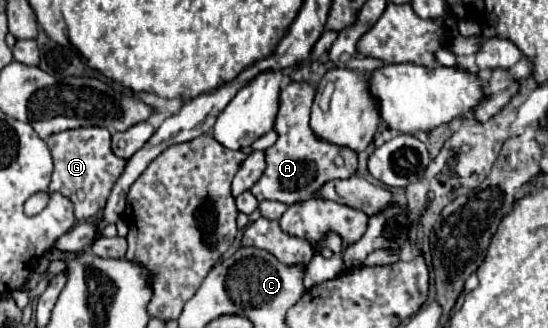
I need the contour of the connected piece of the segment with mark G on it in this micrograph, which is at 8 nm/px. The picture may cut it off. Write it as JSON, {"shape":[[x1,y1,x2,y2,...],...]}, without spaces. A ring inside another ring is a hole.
{"shape":[[100,126,76,128,52,134,48,140,48,148,54,158,54,172,50,190,58,190,74,202,76,220,92,220,98,212,102,212,106,198,114,182,122,176,128,160,114,156,110,148,110,132]]}

